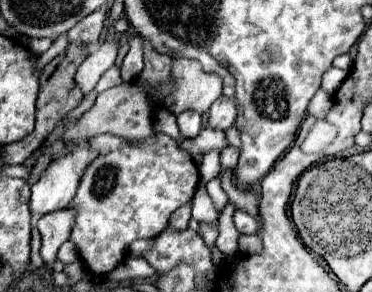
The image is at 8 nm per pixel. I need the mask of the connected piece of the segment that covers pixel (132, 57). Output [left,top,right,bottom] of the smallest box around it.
[121,36,143,82]

